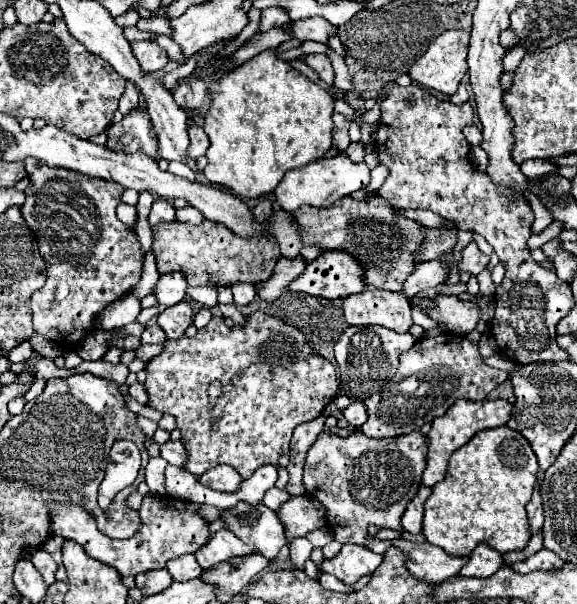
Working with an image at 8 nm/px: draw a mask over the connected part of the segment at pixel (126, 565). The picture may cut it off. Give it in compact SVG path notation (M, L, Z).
M144 496L140 506L142 528L132 538L126 540L114 540L104 536L96 528L92 516L80 506L52 504L50 510L52 510L52 534L78 542L92 558L116 568L120 576L136 576L142 572L164 568L170 558L196 552L202 544L208 542L210 536L208 524L196 514L196 504L186 500L174 500L170 496Z

